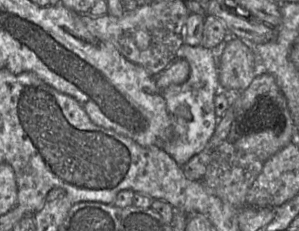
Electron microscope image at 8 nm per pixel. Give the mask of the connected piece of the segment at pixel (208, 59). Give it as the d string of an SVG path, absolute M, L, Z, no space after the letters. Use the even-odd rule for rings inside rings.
M184 43L177 52L177 58L182 58L188 61L190 65L190 73L188 79L184 83L172 84L162 91L171 119L172 134L171 138L162 144L160 148L169 154L180 167L183 167L193 156L199 154L205 149L209 140L213 136L219 120L215 113L215 97L222 92L223 89L219 82L219 70L212 49L205 48L202 45L190 46ZM182 105L189 107L191 112L190 120L186 120L177 114L178 108Z

